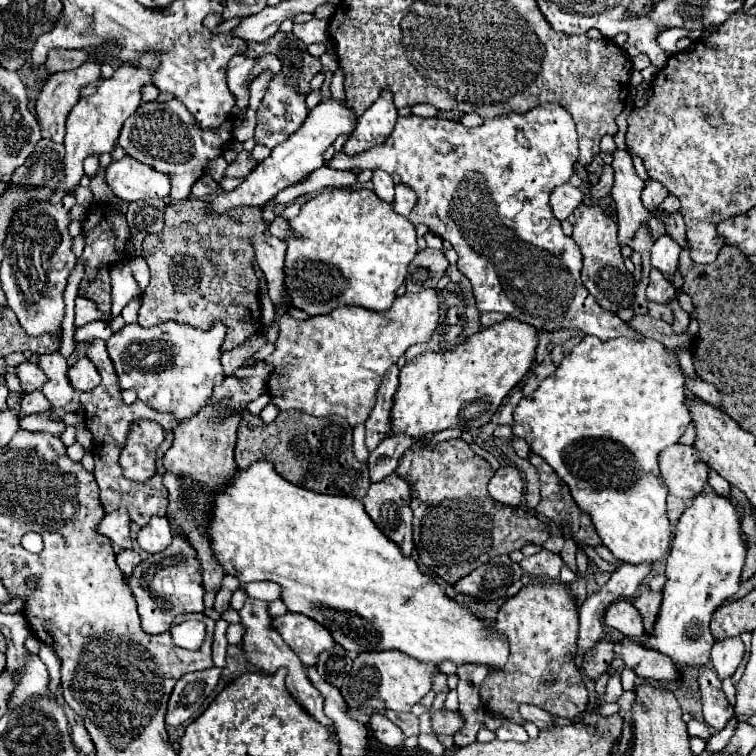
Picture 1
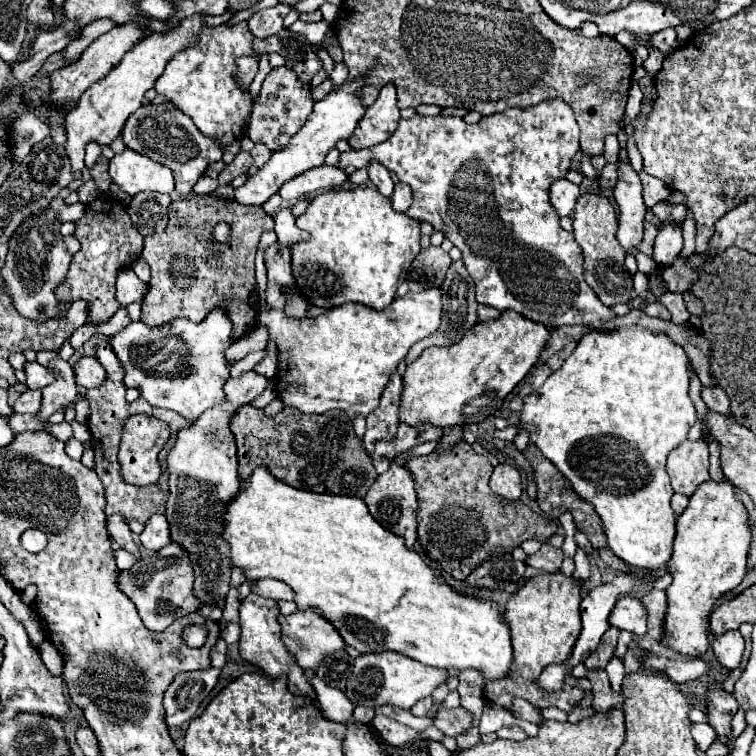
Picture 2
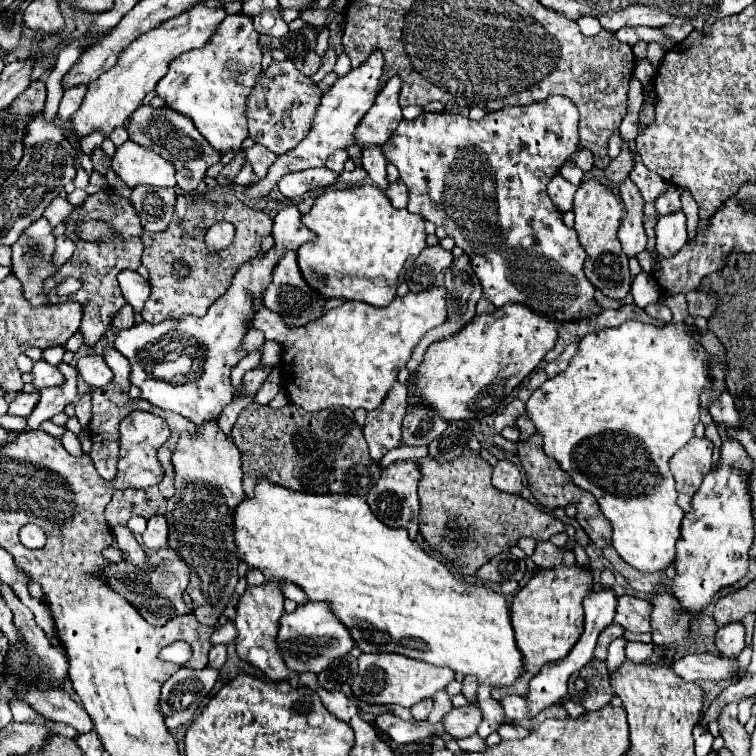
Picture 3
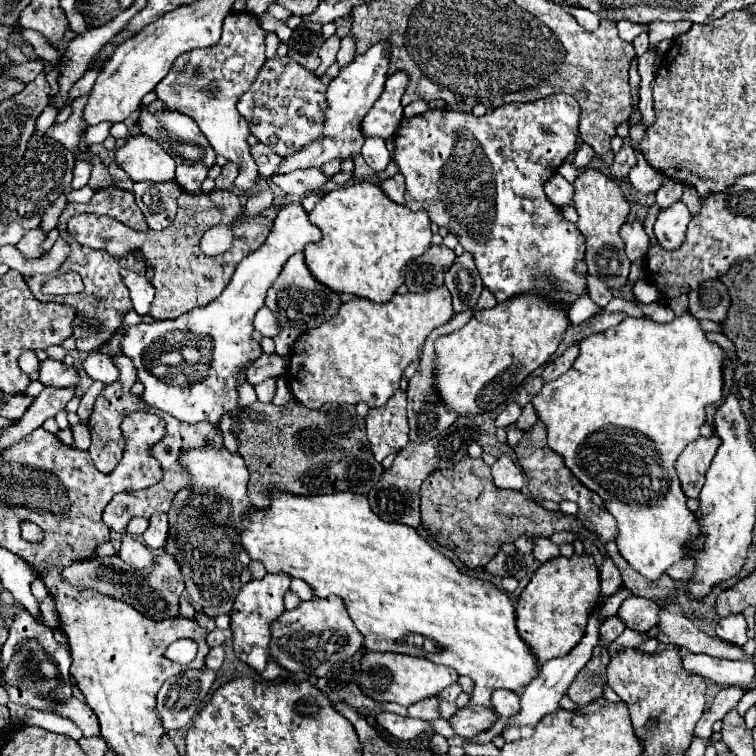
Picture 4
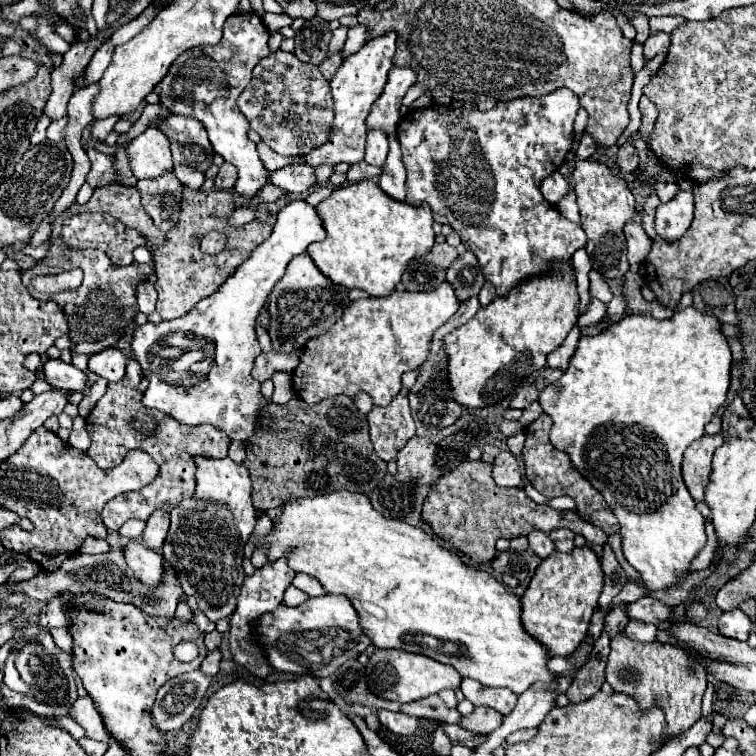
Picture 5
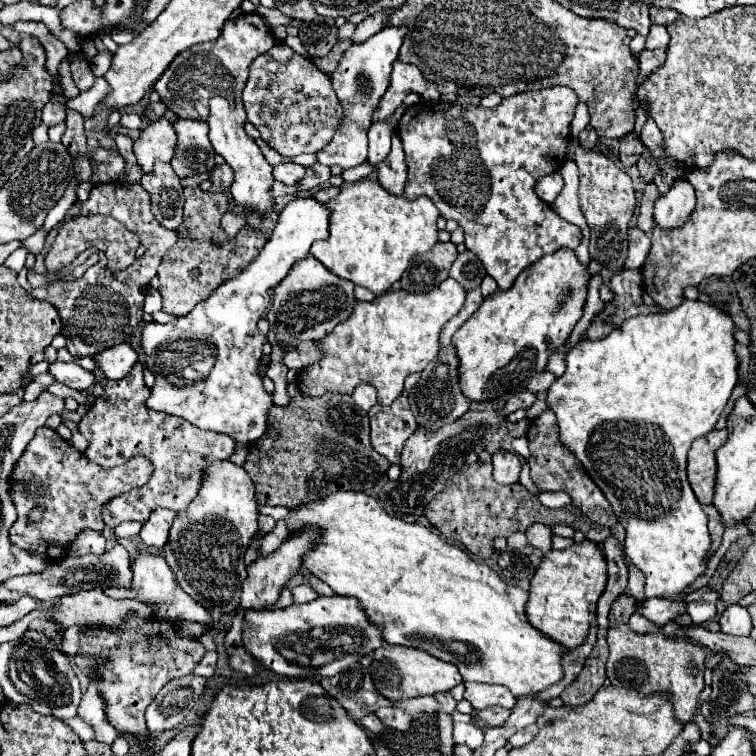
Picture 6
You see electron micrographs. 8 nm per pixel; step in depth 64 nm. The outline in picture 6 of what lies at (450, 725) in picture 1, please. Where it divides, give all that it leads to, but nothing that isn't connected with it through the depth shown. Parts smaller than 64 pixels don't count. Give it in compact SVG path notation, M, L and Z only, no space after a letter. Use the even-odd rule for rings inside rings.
M484 708L480 712L472 714L472 720L480 726L480 728L492 728L492 726L502 726L510 716L510 710L506 708Z

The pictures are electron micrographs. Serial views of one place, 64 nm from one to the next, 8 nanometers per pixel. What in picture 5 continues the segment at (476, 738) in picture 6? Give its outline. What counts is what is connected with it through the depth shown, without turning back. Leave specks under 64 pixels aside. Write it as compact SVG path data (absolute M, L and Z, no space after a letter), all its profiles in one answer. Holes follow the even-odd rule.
M442 724L444 726L444 732L448 734L448 738L452 740L452 742L456 742L456 740L466 740L466 738L476 738L478 734L472 734L472 732L468 732L468 730L460 730L460 726L458 724Z

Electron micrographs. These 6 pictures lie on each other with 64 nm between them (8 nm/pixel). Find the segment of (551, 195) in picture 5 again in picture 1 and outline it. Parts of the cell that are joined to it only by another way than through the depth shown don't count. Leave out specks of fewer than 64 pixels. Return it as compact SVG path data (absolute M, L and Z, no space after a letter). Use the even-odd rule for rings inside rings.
M564 184L556 188L550 196L552 212L560 222L564 222L576 210L576 206L580 206L580 202L582 202L582 192L572 184Z

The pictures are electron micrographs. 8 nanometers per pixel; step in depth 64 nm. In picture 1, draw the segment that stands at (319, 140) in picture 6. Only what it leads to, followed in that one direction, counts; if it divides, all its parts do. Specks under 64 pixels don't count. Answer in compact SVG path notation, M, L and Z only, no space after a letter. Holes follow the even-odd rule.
M276 74L258 108L258 126L254 140L268 148L276 148L294 134L308 116L304 94L286 86L286 78Z

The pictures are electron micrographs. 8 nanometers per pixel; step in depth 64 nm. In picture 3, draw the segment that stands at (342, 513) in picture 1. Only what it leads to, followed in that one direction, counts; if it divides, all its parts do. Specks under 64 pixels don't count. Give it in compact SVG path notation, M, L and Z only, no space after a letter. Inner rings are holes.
M260 478L254 486L254 496L244 498L242 504L236 506L234 544L238 560L248 568L260 570L270 580L296 584L306 592L308 602L328 602L362 652L396 652L476 676L480 682L478 708L484 718L478 728L480 738L492 734L500 724L510 722L500 704L490 696L490 688L516 682L518 674L524 672L506 598L490 588L456 580L438 558L426 554L412 542L406 530L384 526L370 512L364 498L350 494L304 494L272 484L268 478Z

